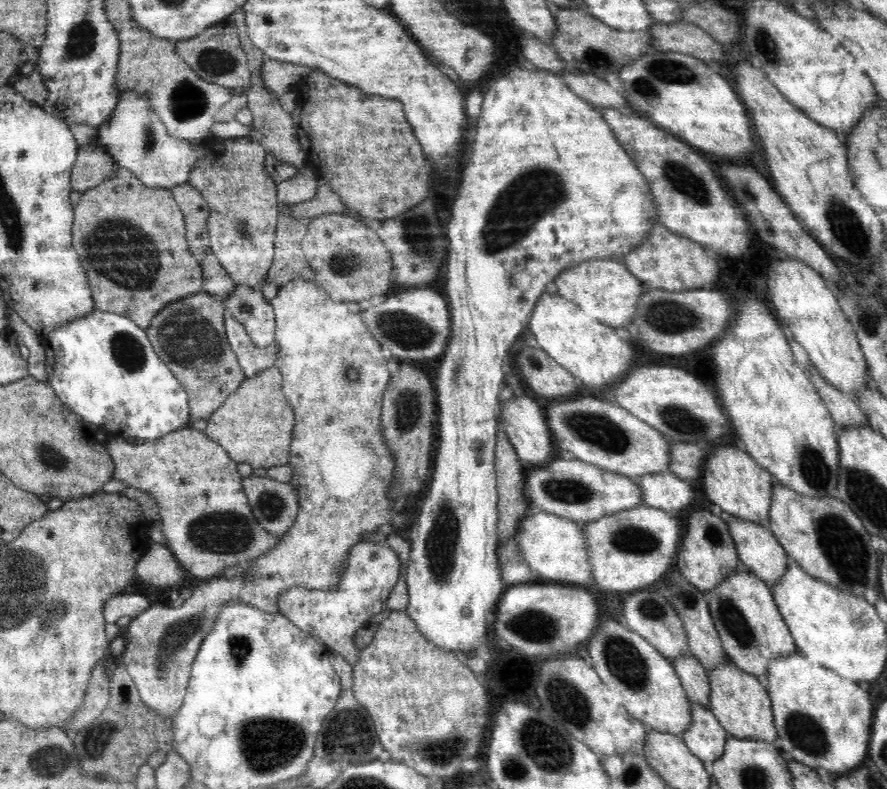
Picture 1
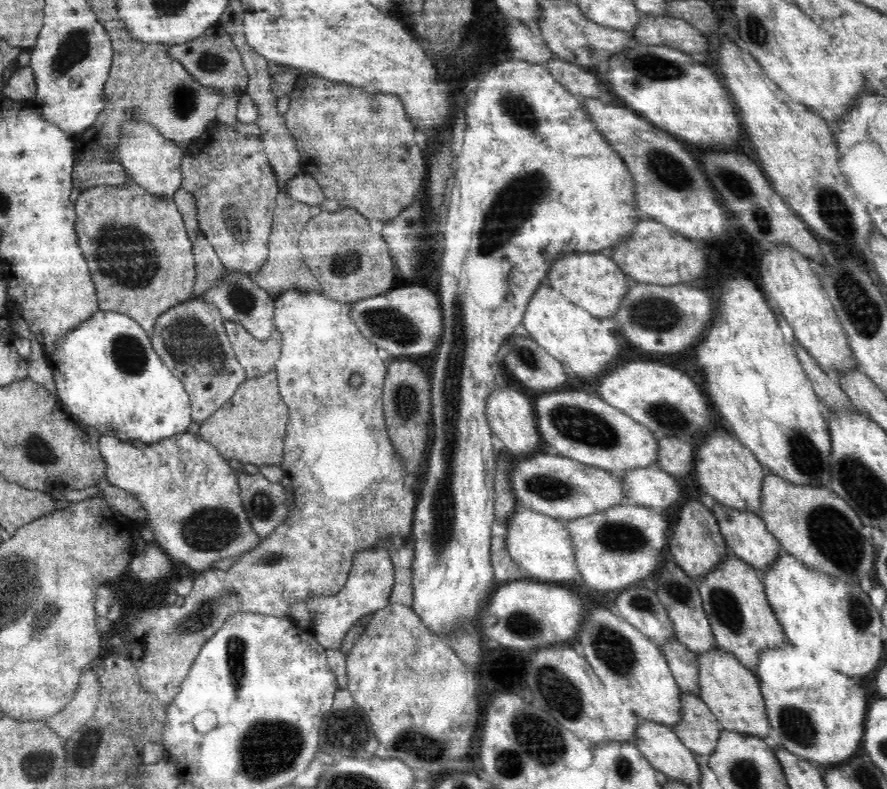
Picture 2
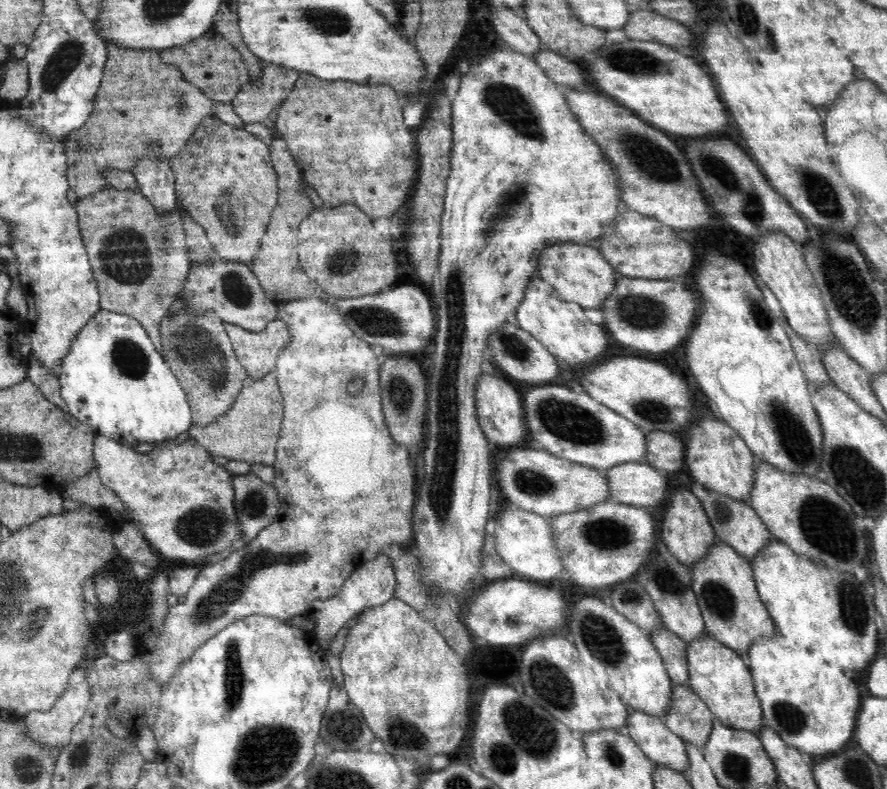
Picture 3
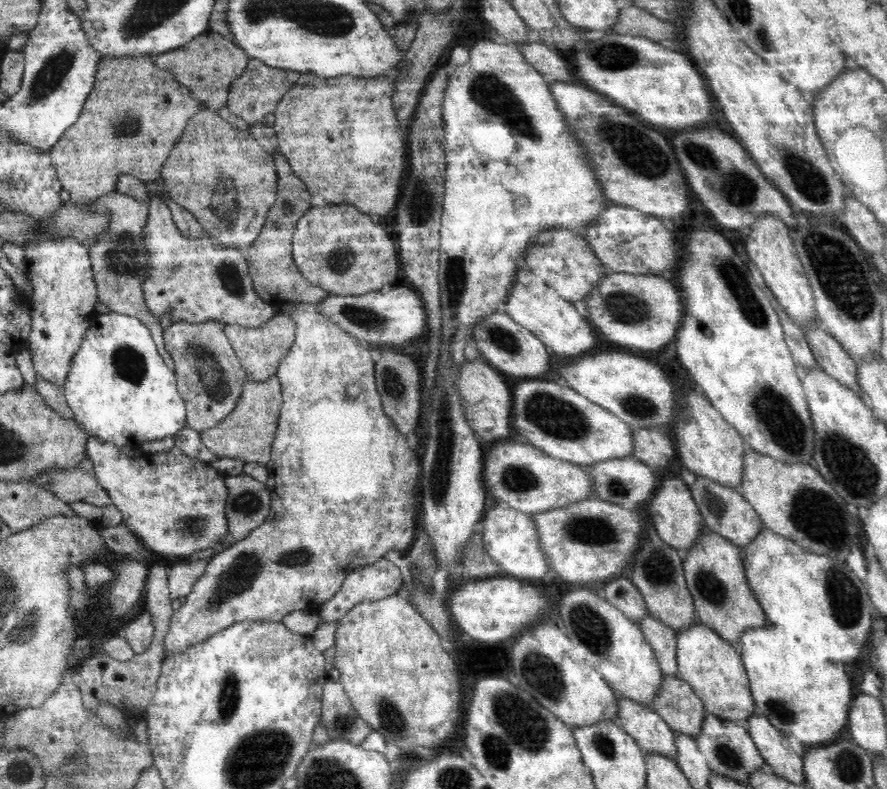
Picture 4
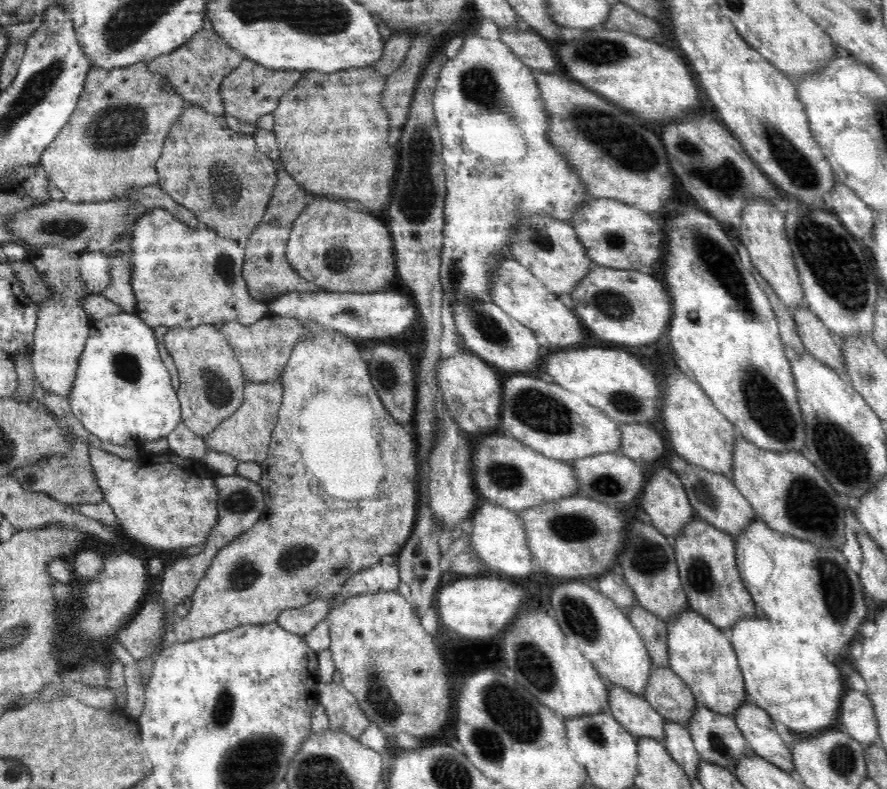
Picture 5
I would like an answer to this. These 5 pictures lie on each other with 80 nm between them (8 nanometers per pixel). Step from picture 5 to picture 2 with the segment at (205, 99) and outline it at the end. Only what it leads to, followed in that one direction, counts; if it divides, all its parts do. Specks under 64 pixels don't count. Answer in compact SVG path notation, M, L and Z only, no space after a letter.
M216 24L207 28L204 34L191 41L168 46L168 53L180 61L188 73L201 85L218 89L222 98L226 98L226 96L240 97L245 94L249 83L249 74L242 62L240 51L234 45L234 39L220 25Z

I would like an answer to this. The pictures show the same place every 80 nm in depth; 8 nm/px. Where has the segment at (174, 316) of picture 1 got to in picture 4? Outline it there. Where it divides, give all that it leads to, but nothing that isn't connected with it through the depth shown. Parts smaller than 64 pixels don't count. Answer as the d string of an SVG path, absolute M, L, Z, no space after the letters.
M210 319L201 323L174 321L163 330L165 349L172 355L178 391L184 399L186 425L197 432L216 426L236 408L247 380L224 328L220 321Z

